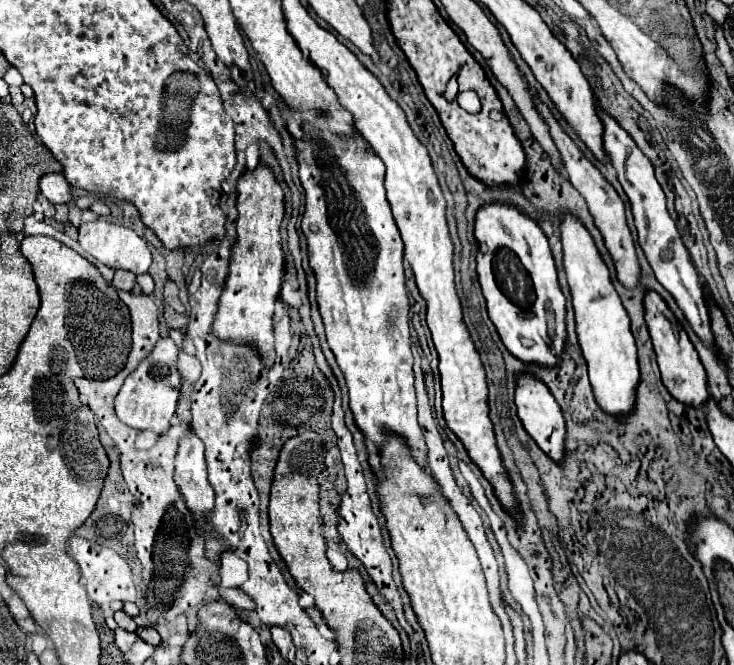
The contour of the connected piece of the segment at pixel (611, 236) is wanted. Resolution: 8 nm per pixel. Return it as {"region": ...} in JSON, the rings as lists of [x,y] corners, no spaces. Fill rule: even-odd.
{"region":[[[532,92],[534,100],[536,100],[536,108],[538,112],[542,112],[542,118],[546,120],[548,128],[550,128],[550,134],[562,154],[562,160],[564,160],[564,166],[566,166],[566,172],[568,172],[568,180],[570,184],[586,198],[588,202],[588,208],[590,208],[590,214],[594,218],[594,224],[596,228],[600,230],[602,238],[604,238],[604,244],[614,260],[614,266],[616,266],[616,274],[618,274],[618,280],[622,282],[622,286],[626,286],[628,290],[634,290],[638,284],[640,284],[640,264],[638,264],[638,258],[636,258],[636,248],[634,248],[634,240],[632,240],[632,234],[628,230],[628,224],[626,224],[626,216],[624,216],[624,202],[620,200],[620,196],[616,194],[616,190],[604,180],[604,176],[594,168],[594,164],[580,152],[580,148],[566,136],[566,132],[560,128],[560,124],[552,118],[550,110],[546,104],[542,104],[536,96],[536,92]]]}

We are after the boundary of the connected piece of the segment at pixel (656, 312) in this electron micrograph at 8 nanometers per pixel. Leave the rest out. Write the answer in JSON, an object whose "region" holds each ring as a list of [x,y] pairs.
{"region":[[[656,292],[646,294],[644,308],[646,308],[646,324],[650,330],[652,342],[654,342],[654,350],[656,350],[656,358],[658,358],[664,386],[678,402],[692,406],[692,408],[704,406],[706,400],[710,398],[710,392],[706,386],[706,372],[704,372],[704,366],[698,358],[698,352],[692,346],[692,342],[688,340],[688,334],[684,332],[682,324],[674,318],[674,314],[666,306],[666,302]]]}

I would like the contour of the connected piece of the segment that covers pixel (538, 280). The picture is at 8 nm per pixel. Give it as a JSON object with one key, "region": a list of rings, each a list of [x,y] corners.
{"region":[[[484,204],[476,214],[474,234],[480,246],[476,256],[478,280],[488,304],[488,316],[496,326],[500,340],[504,342],[508,352],[524,364],[556,368],[566,344],[566,298],[558,282],[558,272],[548,246],[548,238],[532,218],[508,204]]]}

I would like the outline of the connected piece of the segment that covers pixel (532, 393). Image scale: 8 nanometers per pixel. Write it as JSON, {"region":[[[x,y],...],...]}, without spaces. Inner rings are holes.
{"region":[[[520,376],[516,386],[516,406],[518,416],[526,428],[526,432],[534,438],[534,442],[540,446],[546,456],[550,456],[554,462],[562,462],[566,452],[566,420],[562,414],[562,408],[558,408],[558,402],[554,400],[552,392],[534,376]]]}

